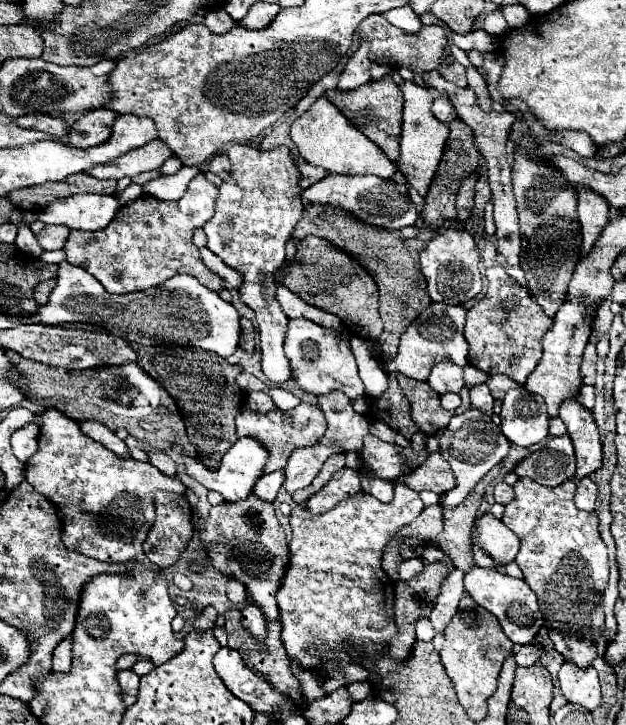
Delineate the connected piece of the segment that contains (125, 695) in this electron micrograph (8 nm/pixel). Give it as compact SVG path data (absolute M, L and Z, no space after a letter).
M126 669L126 671L118 671L118 681L120 681L120 687L122 687L122 699L130 707L136 701L140 677L132 669Z

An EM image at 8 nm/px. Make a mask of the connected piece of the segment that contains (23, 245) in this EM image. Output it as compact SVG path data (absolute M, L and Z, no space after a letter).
M12 211L10 217L8 217L10 223L14 223L18 227L18 237L16 237L16 247L22 251L22 253L28 253L32 257L40 257L44 251L40 249L38 245L38 239L34 237L34 233L30 231L30 223L24 219L24 215L20 211Z

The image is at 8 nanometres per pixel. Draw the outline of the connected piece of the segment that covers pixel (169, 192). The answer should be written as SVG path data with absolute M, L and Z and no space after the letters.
M182 167L176 175L161 175L151 179L142 185L143 193L162 201L176 201L184 195L190 179L196 177L198 173L200 171L196 167Z

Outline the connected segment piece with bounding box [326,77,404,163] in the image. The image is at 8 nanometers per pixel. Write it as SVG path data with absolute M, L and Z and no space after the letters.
M382 77L382 81L368 81L366 85L352 89L352 91L340 91L340 89L328 89L326 97L342 111L342 115L358 129L362 131L370 141L374 141L386 157L396 163L400 155L400 125L402 125L402 91L392 81L392 77Z

